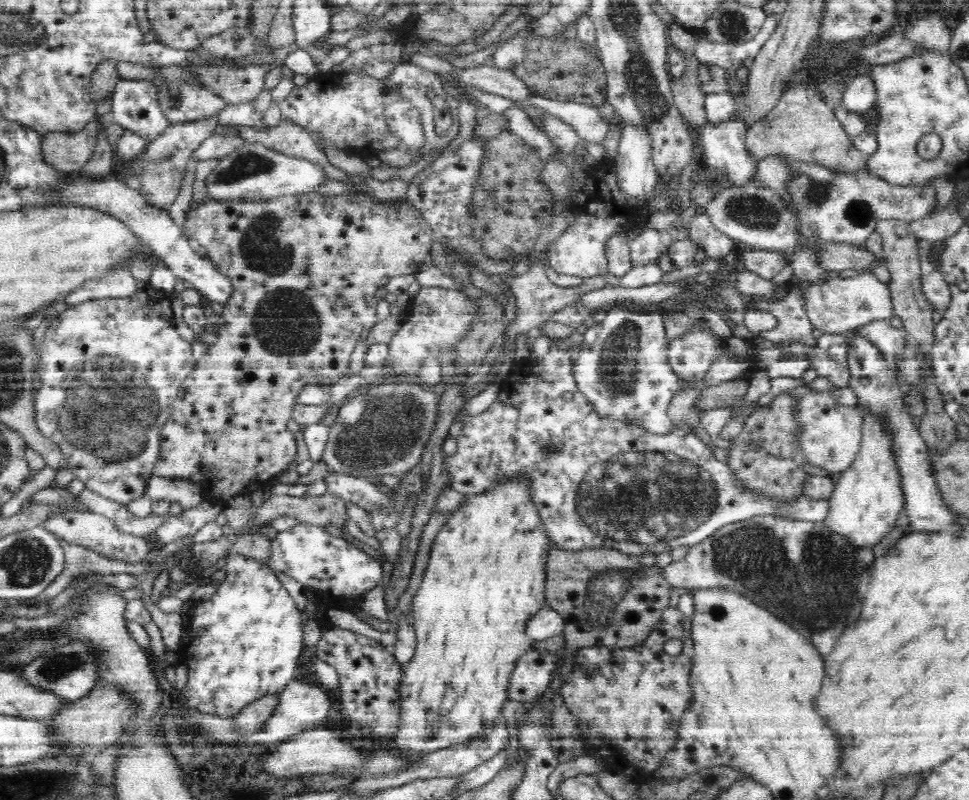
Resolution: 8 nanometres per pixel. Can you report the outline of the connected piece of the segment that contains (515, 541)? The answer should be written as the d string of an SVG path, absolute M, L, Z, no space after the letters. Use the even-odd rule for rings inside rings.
M501 481L496 488L488 491L488 494L470 495L467 502L460 509L454 510L449 517L447 525L432 542L430 558L425 573L420 583L420 588L413 598L411 608L413 616L414 630L417 636L417 645L414 656L405 664L401 664L401 676L399 686L399 721L396 724L396 734L394 734L394 750L403 756L403 758L416 759L436 752L450 748L454 744L472 743L472 739L482 739L486 730L492 730L496 726L498 716L502 715L504 704L508 702L508 688L511 688L512 672L516 667L516 662L527 653L534 640L528 637L526 628L528 620L531 620L541 608L547 606L547 597L545 596L545 585L547 576L545 573L545 558L547 552L555 547L555 544L547 538L544 525L541 524L540 515L535 510L535 504L530 499L530 488L528 481ZM448 688L453 688L456 692L456 700L450 710L442 712L442 700Z

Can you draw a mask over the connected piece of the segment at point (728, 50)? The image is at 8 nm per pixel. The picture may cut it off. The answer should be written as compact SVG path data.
M768 15L760 32L758 32L759 34L746 43L721 42L717 44L700 38L700 42L694 50L694 56L701 64L717 64L719 68L723 68L728 74L734 76L744 60L754 59L758 55L762 46L774 34L777 25L778 15Z

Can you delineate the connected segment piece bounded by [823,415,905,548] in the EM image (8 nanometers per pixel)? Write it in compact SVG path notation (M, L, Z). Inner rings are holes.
M866 416L861 418L863 432L859 454L855 462L842 474L836 476L836 487L829 499L829 511L823 522L834 534L841 534L852 546L856 548L874 548L888 532L896 528L896 518L905 508L904 492L900 471L896 466L896 457L891 450L891 436L887 428L884 429L880 418Z

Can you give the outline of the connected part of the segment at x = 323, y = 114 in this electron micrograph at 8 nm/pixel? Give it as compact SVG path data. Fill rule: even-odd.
M410 62L397 64L383 79L372 77L368 73L339 74L324 70L314 75L303 86L296 86L290 92L290 96L286 96L279 105L282 121L292 121L307 130L324 154L328 148L339 148L346 156L364 159L368 154L378 154L399 147L400 137L391 134L390 127L384 119L384 112L392 103L402 99L412 103L421 113L421 124L425 134L423 145L409 150L409 161L403 167L416 168L416 172L422 172L425 168L430 168L440 158L440 154L448 149L448 143L460 129L459 101L446 93L440 75L436 73ZM428 92L442 96L450 106L448 114L453 122L443 136L439 136L434 130L436 116L433 116L432 104L425 95Z

